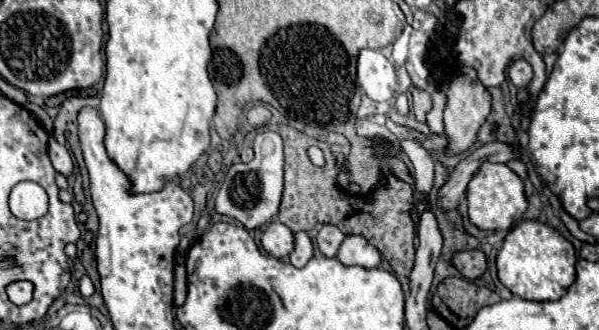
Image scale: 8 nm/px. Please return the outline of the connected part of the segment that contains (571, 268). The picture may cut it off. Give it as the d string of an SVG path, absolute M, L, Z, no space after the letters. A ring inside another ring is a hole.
M519 221L497 253L499 281L517 297L529 301L561 299L577 279L577 255L573 245L543 221Z

